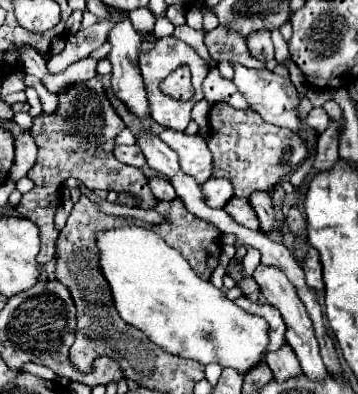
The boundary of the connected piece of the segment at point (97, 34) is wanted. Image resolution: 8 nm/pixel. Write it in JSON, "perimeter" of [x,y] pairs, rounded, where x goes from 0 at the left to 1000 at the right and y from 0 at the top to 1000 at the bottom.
{"perimeter":[[[282,51],[274,58],[221,76],[215,86],[187,91],[182,102],[182,122],[170,132],[159,132],[142,152],[137,152],[137,183],[159,188],[176,183],[193,162],[243,147],[254,132],[285,117],[302,96],[304,79],[318,63],[318,53]]]}

